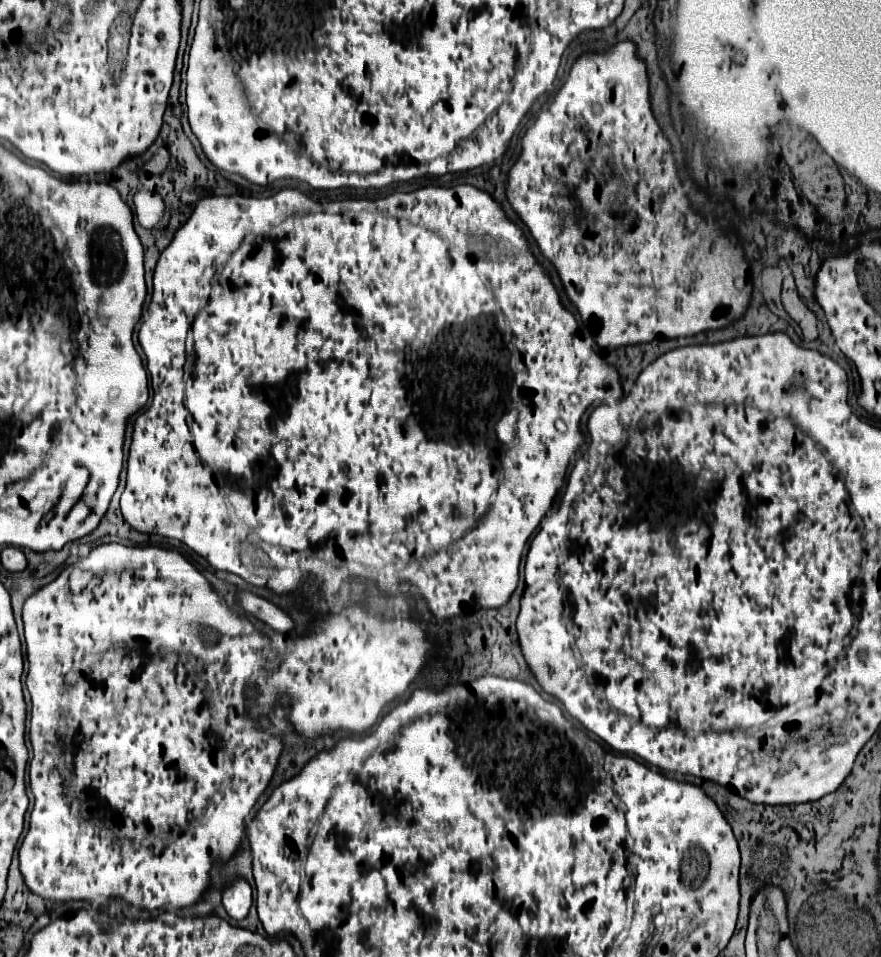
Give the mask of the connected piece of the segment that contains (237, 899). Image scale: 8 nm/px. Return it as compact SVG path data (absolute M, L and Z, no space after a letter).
M242 878L232 882L232 886L228 886L224 890L222 904L232 920L244 920L252 906L252 890L250 890L248 882Z

